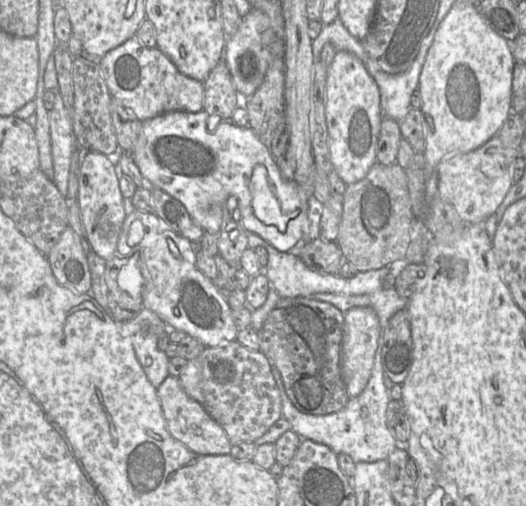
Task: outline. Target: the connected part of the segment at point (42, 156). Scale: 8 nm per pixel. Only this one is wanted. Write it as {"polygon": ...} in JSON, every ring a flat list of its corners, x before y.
{"polygon":[[38,76,37,93,34,98,36,102,36,124,33,128,39,150,39,170,43,171,50,180,53,180,54,169,51,152,50,125,48,111,45,108,45,92,44,76]]}

